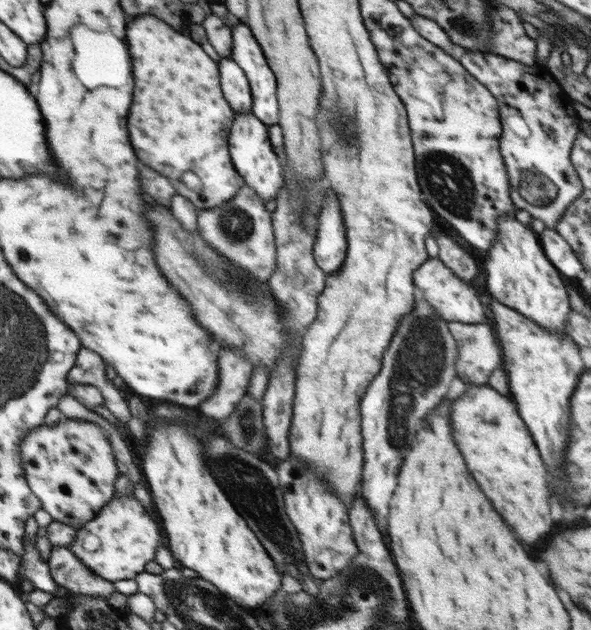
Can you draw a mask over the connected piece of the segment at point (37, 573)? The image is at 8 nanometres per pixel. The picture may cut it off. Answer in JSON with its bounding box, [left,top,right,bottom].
[19,517,59,594]

